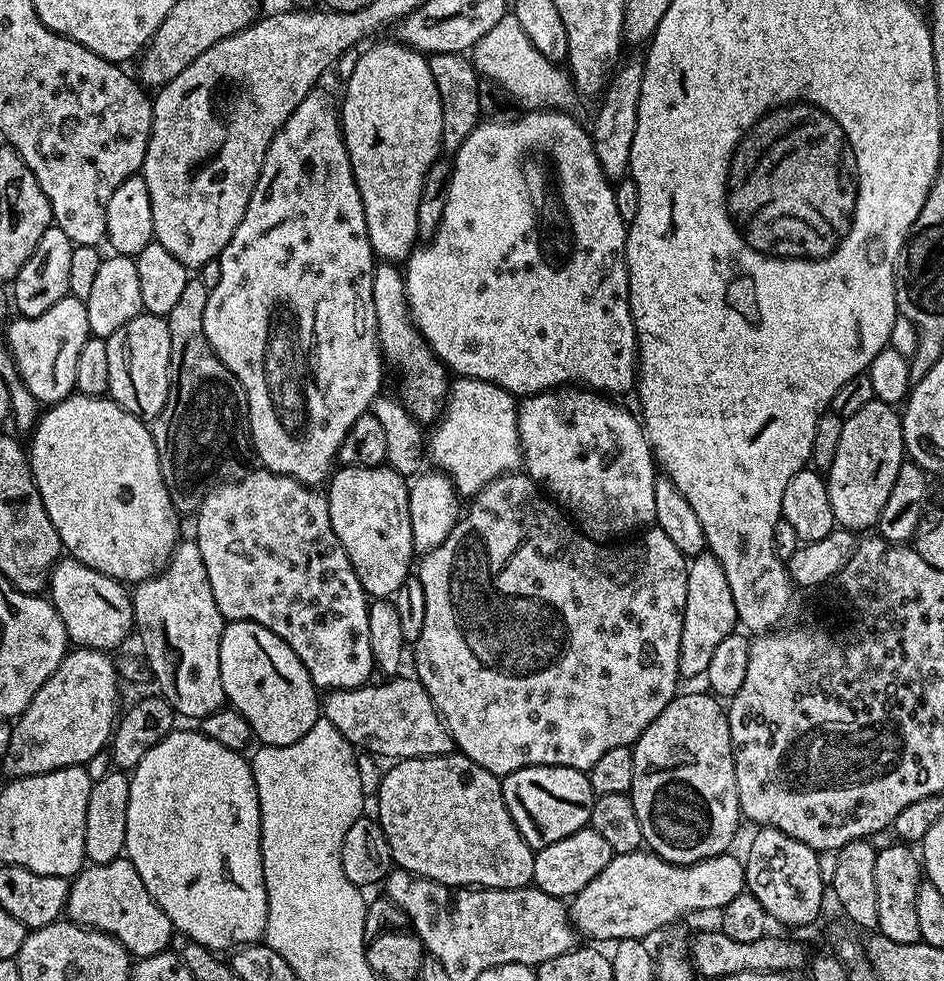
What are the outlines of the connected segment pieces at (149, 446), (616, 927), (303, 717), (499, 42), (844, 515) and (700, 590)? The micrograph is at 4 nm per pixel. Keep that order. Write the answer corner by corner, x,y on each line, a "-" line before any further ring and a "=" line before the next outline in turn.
73,394
66,397
62,402
45,407
43,411
44,417
36,424
36,433
32,436
32,448
30,444
27,454
32,466
32,477
42,494
46,514
50,518
50,522
54,522
54,530
58,530
58,538
63,551
71,559
81,560
86,566
90,566
94,570
98,570
102,574
106,574
128,586
135,586
142,580
149,580
151,576
158,575
168,565
168,560
181,539
182,533
180,533
179,520
181,517
178,515
178,509
166,490
166,482
162,478
153,429
145,421
139,420
137,416
130,414
122,406
118,406
115,400
102,396
=
641,850
639,852
622,852
613,855
612,861
606,866
606,870
602,870
602,874
598,874
598,878
594,878
586,886
582,886
582,890
576,896
571,897
570,900
570,915
572,918
572,926
576,929
581,937
589,936
589,941
600,942
596,940
609,940
615,942
617,940
644,940
655,934
659,928
664,928
667,924
672,924
675,920
680,920
683,916
688,916
691,912
712,912
722,909
726,906
726,902
730,902
734,898
738,898
738,894
746,891
744,883
744,860
741,857
732,856
733,854
725,854
722,856
715,856
714,858
706,858
699,860
693,864
672,864
668,860
663,860
651,850
=
234,620
225,623
218,650
218,662
225,701
236,708
242,714
242,718
246,718
246,722
250,722
253,737
268,744
269,749
290,746
298,742
298,738
305,736
310,726
314,726
314,722
321,719
322,704
318,696
316,700
318,689
313,684
306,666
302,666
298,654
294,654
294,650
290,650
290,646
286,646
286,642
278,638
278,634
266,630
266,626
253,620
=
514,14
506,15
490,34
486,34
471,49
470,59
477,73
485,80
493,80
509,97
513,96
528,110
568,110
578,100
576,86
571,75
560,64
552,64
530,42
526,30
=
878,399
871,400
858,410
858,414
847,417
842,426
842,439
838,441
838,454
834,454
834,462
826,470
830,510
834,510
837,525
857,534
863,533
863,528
875,529
880,522
882,506
886,506
886,498
890,498
898,470
905,461
904,421
893,405
=
705,550
701,556
691,557
686,578
686,606
682,622
682,642
678,654
678,666
685,681
703,677
710,666
714,650
730,633
737,631
734,594
730,594
730,582
726,582
726,570

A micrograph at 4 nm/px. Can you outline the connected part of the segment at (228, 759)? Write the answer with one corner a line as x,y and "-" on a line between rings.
173,730
169,736
162,738
162,742
158,742
158,746
148,751
146,758
142,758
142,762
138,762
136,768
131,769
128,782
130,802
126,806
126,842
124,843
126,859
132,863
134,870
138,870
138,878
146,882
146,890
150,890
154,902
162,906
166,918
170,918
173,929
187,936
191,943
211,948
217,954
224,954
224,951
227,953
229,950
243,948
246,944
263,941
268,917
268,899
266,898
266,882
262,870
262,846
260,845
260,803
252,773
253,765
247,764
244,758
241,753
226,750
226,746
214,742
214,738
206,738
199,730
193,730
193,732

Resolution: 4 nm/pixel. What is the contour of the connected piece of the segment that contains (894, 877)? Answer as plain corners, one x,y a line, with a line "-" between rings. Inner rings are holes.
889,842
881,847
874,862
874,886
878,890
879,935
899,944
914,944
920,940
918,934
918,886
922,879
922,864
911,847
903,842

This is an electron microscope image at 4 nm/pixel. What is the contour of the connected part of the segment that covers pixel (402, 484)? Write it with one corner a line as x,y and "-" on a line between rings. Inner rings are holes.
340,466
327,481
330,526
334,526
334,534
338,534
338,542
342,542
342,550
346,550
350,566
369,597
395,597
397,590
408,581
413,571
409,487
405,477
387,466

